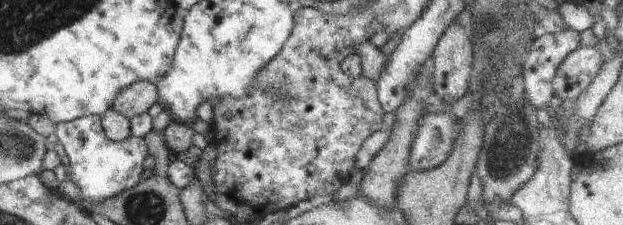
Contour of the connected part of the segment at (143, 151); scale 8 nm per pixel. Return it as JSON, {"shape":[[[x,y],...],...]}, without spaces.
{"shape":[[[86,115],[72,122],[59,122],[54,133],[69,157],[71,174],[67,175],[68,179],[73,181],[73,184],[81,191],[81,199],[94,204],[102,204],[105,200],[114,198],[121,194],[121,192],[137,186],[144,171],[144,159],[148,156],[148,149],[144,138],[130,135],[123,141],[111,141],[104,134],[100,118],[96,115]]]}

